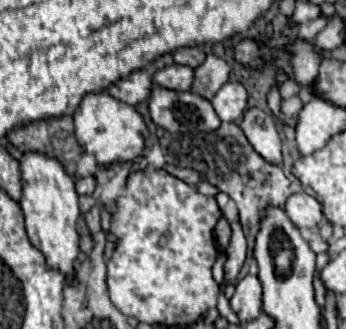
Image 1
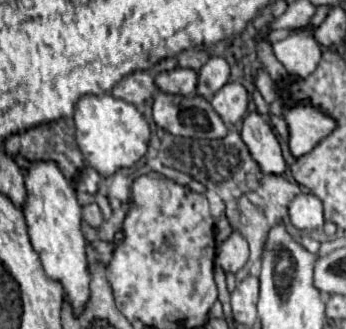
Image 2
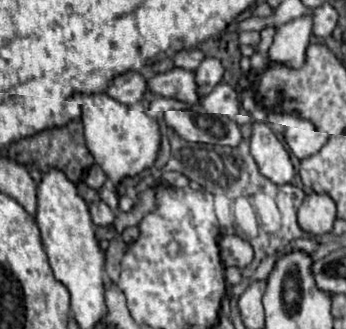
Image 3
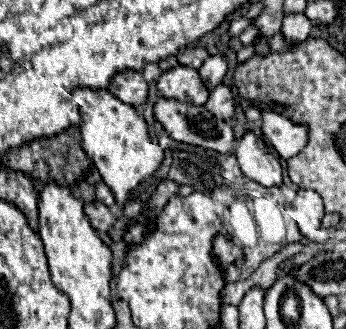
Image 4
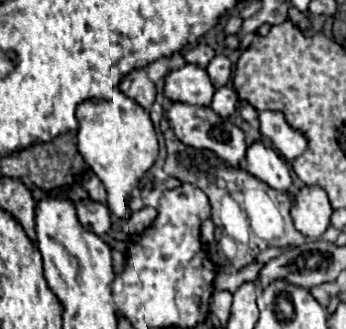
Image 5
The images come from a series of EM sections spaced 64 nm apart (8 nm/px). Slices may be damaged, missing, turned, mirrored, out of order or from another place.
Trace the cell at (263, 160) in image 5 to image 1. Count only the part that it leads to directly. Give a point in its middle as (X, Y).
(260, 126)

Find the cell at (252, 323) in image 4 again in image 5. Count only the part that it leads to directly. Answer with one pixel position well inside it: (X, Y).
(244, 316)

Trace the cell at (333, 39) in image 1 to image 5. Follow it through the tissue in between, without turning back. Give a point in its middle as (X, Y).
(322, 5)

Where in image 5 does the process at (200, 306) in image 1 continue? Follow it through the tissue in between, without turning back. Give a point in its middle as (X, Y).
(165, 280)

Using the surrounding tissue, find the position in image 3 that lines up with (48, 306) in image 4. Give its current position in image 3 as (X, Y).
(50, 304)

